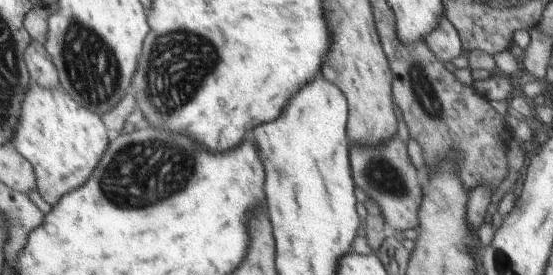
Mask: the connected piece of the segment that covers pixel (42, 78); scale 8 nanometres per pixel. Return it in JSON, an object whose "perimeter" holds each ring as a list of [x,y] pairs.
{"perimeter":[[[32,38],[30,47],[26,49],[25,58],[31,79],[38,85],[49,89],[56,89],[61,85],[58,68],[54,65],[45,44]]]}

